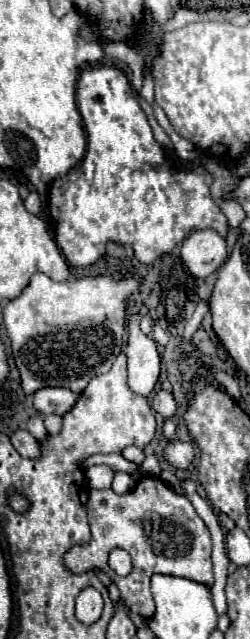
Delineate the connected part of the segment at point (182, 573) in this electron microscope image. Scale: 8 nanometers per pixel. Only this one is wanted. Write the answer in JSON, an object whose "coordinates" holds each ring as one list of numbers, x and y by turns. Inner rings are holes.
{"coordinates":[[142,478,128,494,114,494,112,488,92,488,88,518,92,540,86,548,92,568,102,568,102,572,110,576,110,580,120,588,124,604,140,618,148,620,154,616,156,608,150,594,150,576,156,572,188,578,204,586,214,584,210,558,212,538,206,524,196,514,190,500,172,492,160,478],[112,548,124,548,132,556,134,568,124,578,116,576,108,566,108,554]]}

